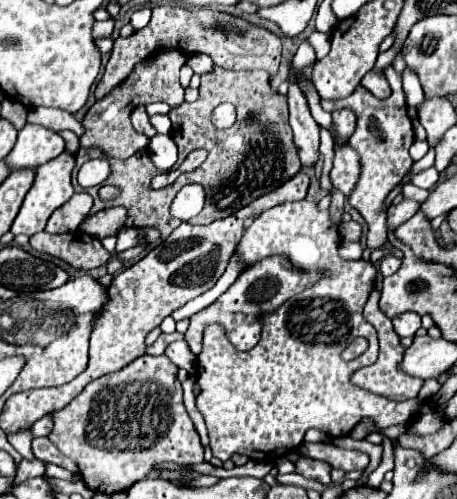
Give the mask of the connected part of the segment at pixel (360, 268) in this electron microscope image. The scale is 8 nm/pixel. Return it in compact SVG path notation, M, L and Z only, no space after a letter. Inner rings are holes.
M294 201L294 203L284 203L278 207L272 207L264 211L252 225L246 229L246 235L242 237L242 243L238 245L238 251L244 259L246 265L254 265L256 261L268 257L268 255L286 255L292 259L292 263L298 269L322 269L326 271L326 277L320 279L316 285L304 289L296 299L286 301L278 311L266 313L262 317L262 339L258 345L250 351L236 351L232 343L226 337L226 331L222 327L208 327L204 331L204 349L198 355L198 397L196 405L198 411L206 419L206 427L210 433L210 449L212 455L218 457L220 461L228 461L234 453L246 455L254 461L264 461L272 463L272 459L278 459L292 449L298 449L306 431L312 427L318 427L332 437L344 437L348 435L354 425L358 425L364 417L372 419L378 429L388 429L392 425L408 425L420 415L420 409L428 401L418 401L414 399L404 399L404 401L394 401L382 395L374 395L362 387L354 387L350 377L354 371L360 367L372 365L378 359L378 341L376 341L376 331L374 327L364 319L362 309L364 303L368 301L368 293L374 287L376 281L376 269L370 261L356 259L356 261L344 261L338 255L340 247L340 233L338 227L332 223L330 227L330 213L328 209L318 209L316 201ZM300 233L302 243L292 243L290 235ZM356 337L366 337L370 341L370 347L364 355L360 355L354 361L344 361L340 353L356 339Z

